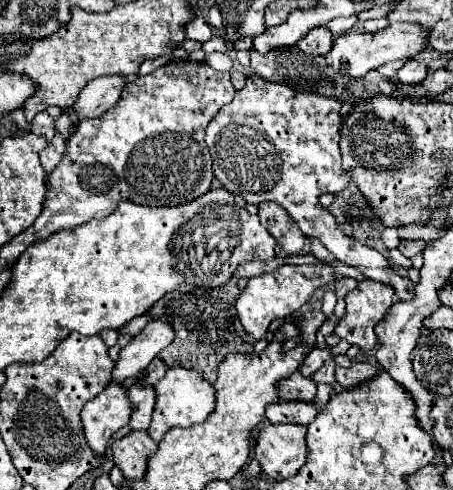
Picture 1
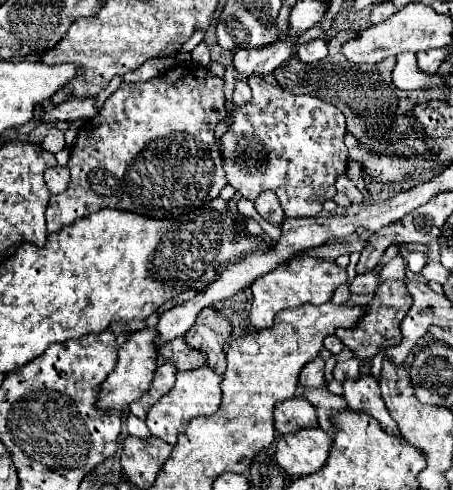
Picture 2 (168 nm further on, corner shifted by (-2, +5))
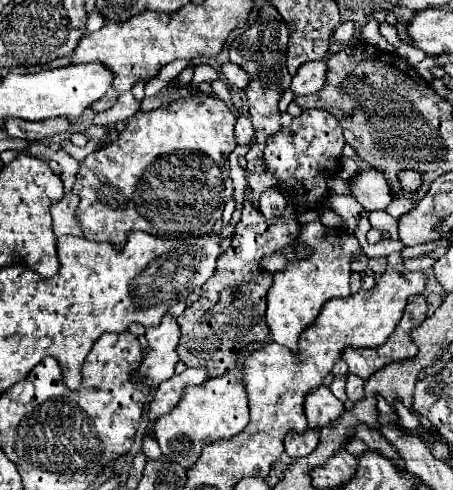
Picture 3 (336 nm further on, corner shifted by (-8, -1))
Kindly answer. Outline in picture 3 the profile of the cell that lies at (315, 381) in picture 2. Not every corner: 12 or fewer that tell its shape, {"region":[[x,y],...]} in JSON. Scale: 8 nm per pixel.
{"region":[[326,386],[308,394],[310,428],[330,426],[344,404]]}

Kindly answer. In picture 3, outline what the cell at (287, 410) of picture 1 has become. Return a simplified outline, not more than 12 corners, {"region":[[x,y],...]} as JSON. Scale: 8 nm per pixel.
{"region":[[318,430],[290,434],[284,452],[290,458],[312,454],[320,442]]}

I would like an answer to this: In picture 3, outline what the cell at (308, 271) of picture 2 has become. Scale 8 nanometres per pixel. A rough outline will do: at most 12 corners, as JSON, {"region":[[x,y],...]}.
{"region":[[304,224],[274,274],[266,322],[296,350],[324,302],[350,294],[354,234]]}

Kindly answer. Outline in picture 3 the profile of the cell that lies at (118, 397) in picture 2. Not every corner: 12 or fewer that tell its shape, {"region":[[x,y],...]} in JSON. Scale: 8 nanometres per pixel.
{"region":[[166,312],[146,328],[138,376],[158,386],[174,376],[180,326]]}

